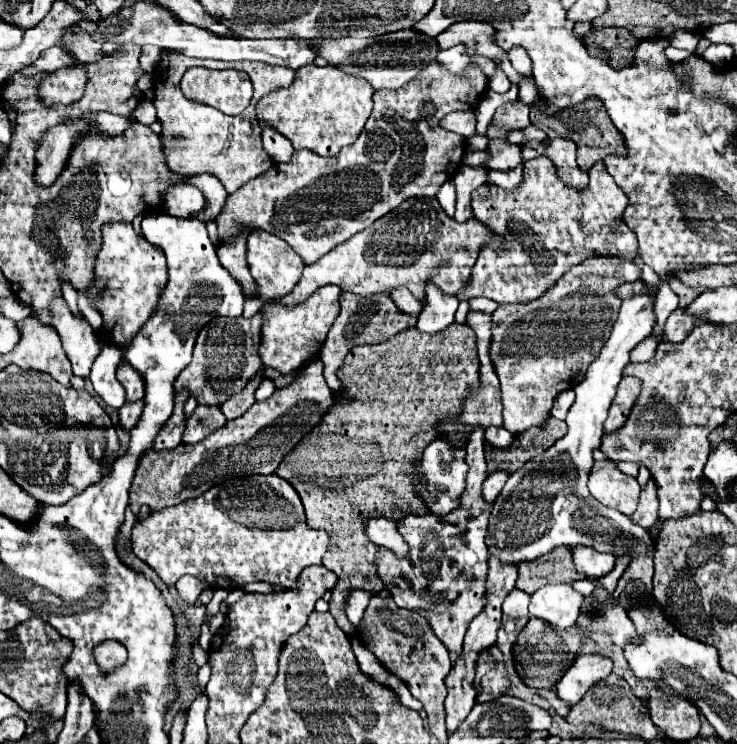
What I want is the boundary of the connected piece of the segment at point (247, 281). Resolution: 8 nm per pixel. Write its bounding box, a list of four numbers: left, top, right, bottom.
[218,235,254,293]

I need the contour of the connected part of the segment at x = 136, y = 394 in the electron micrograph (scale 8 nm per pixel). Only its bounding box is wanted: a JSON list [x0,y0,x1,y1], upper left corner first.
[116,363,144,403]

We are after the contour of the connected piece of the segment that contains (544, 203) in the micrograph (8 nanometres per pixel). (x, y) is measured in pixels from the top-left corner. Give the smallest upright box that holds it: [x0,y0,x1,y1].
[458,157,638,303]

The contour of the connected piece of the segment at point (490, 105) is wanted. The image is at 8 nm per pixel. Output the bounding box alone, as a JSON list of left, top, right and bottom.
[474,85,518,135]

